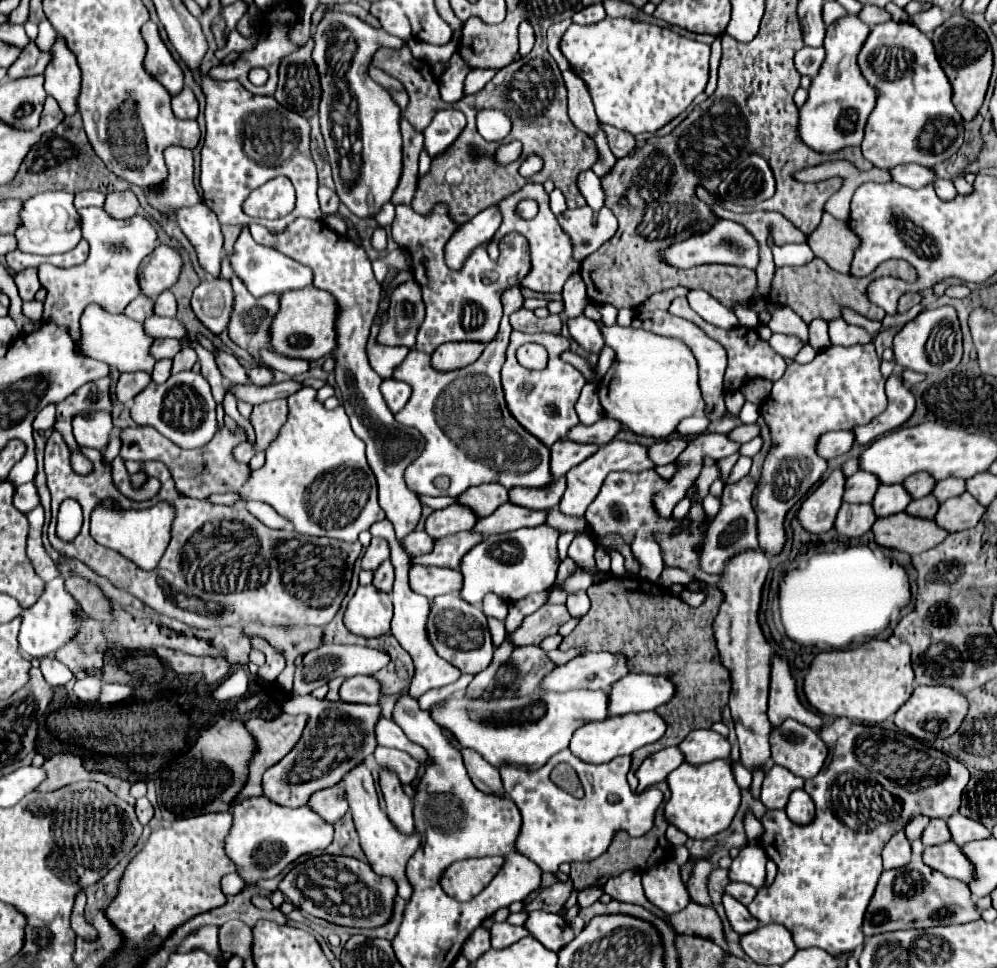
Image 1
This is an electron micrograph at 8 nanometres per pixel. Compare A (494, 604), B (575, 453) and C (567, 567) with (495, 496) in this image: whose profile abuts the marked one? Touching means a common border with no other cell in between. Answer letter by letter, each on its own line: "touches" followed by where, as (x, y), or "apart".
A: apart
B: apart
C: apart

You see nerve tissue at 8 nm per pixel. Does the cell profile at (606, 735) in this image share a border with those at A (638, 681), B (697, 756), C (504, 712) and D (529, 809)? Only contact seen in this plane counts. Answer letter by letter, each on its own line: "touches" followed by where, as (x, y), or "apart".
A: touches (632, 712)
B: apart
C: touches (584, 724)
D: touches (592, 762)

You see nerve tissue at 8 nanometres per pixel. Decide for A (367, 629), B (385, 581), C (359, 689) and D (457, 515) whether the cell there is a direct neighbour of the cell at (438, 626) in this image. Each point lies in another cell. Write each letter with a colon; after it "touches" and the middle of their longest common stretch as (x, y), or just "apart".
A: apart
B: apart
C: apart
D: apart

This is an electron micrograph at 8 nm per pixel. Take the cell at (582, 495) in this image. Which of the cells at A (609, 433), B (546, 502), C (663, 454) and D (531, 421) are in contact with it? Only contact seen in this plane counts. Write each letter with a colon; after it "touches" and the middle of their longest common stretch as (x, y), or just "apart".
A: touches (608, 442)
B: touches (564, 491)
C: touches (650, 456)
D: apart

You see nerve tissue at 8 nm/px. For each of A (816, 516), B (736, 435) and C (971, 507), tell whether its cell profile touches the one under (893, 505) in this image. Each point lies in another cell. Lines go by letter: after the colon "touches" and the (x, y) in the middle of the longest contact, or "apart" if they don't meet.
A: apart
B: apart
C: apart

